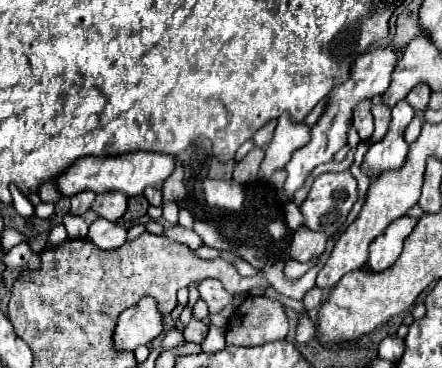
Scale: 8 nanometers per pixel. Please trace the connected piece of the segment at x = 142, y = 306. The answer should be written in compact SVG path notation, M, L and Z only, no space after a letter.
M152 296L140 298L134 306L126 308L118 318L114 342L122 350L136 350L142 344L150 344L162 334L164 316L158 310L158 302Z

